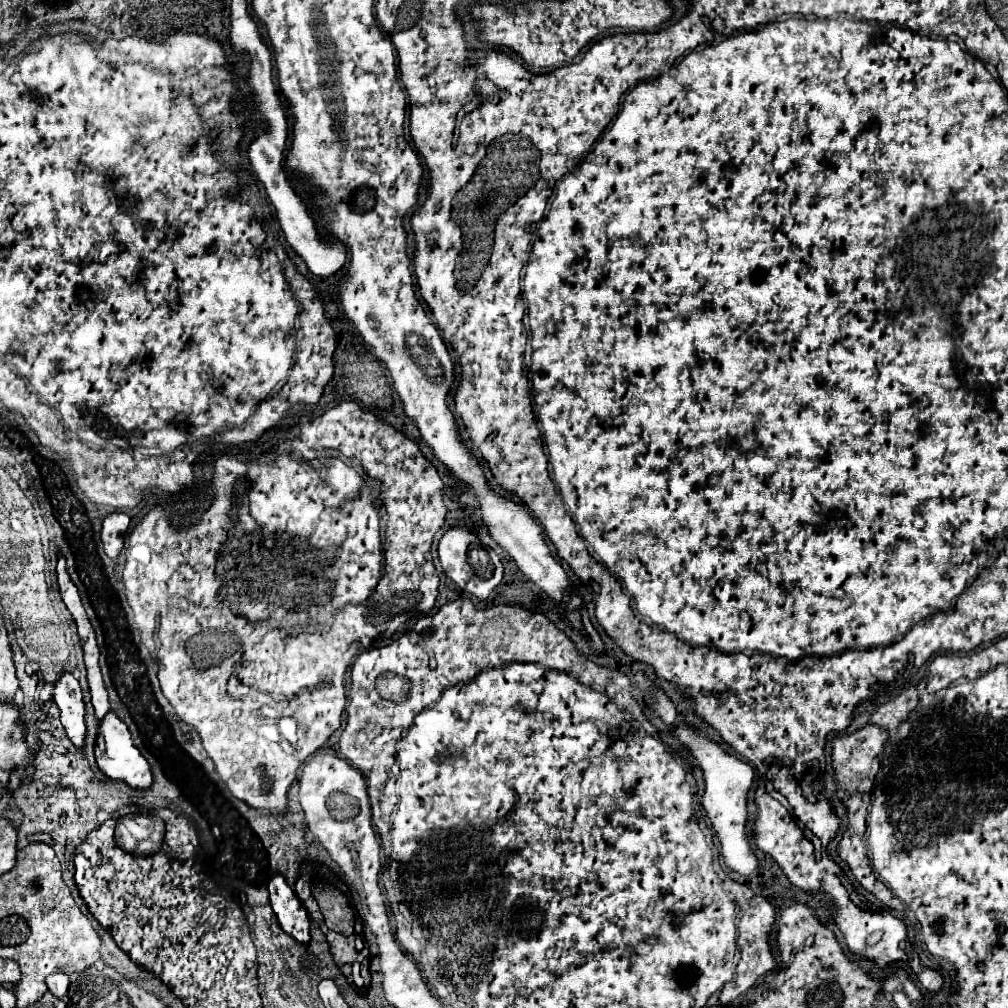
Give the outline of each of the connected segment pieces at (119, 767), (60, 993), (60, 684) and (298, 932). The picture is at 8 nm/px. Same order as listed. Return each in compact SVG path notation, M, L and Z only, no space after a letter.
M113 712L109 716L105 716L105 720L101 720L95 756L97 756L99 768L103 770L105 776L109 776L113 780L121 780L135 790L149 790L153 786L153 772L151 772L149 762L135 748L135 744L131 740L131 734L129 734L129 728Z
M53 974L53 976L47 976L47 986L49 986L49 992L57 998L63 998L67 994L67 988L69 988L69 976L65 974Z
M71 674L61 676L55 684L53 700L61 710L61 724L69 740L75 744L75 748L83 750L87 726L85 726L85 702L79 682Z
M273 876L269 880L269 894L271 894L271 908L283 932L293 936L293 940L297 940L299 944L309 946L311 942L309 914L303 908L301 900L295 896L295 892L287 886L283 876Z

